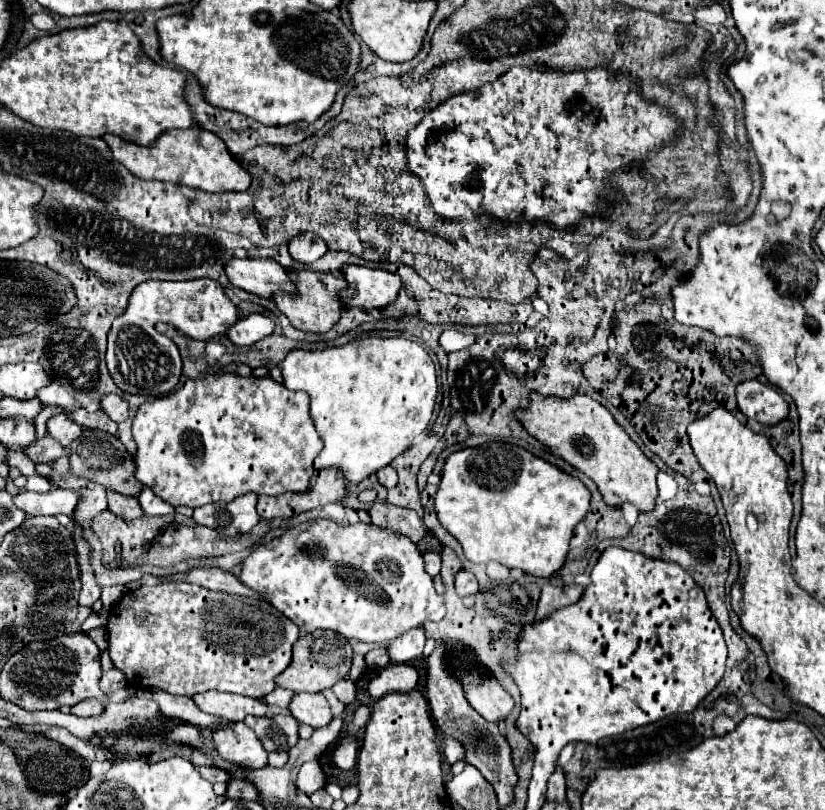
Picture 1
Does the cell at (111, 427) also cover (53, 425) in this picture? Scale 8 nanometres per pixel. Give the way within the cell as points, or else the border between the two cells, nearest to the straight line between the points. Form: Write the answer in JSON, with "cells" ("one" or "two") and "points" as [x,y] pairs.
{"cells":"two","points":[[65,412],[71,420],[74,420],[77,424],[80,424],[83,429]]}

